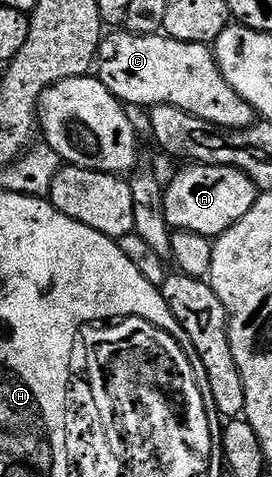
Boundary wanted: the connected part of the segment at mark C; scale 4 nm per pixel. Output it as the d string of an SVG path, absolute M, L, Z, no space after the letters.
M114 30L101 39L94 72L106 90L125 105L169 104L220 128L249 127L254 120L253 108L229 86L216 65L215 55L206 49L204 44L178 42L159 33L139 35Z

